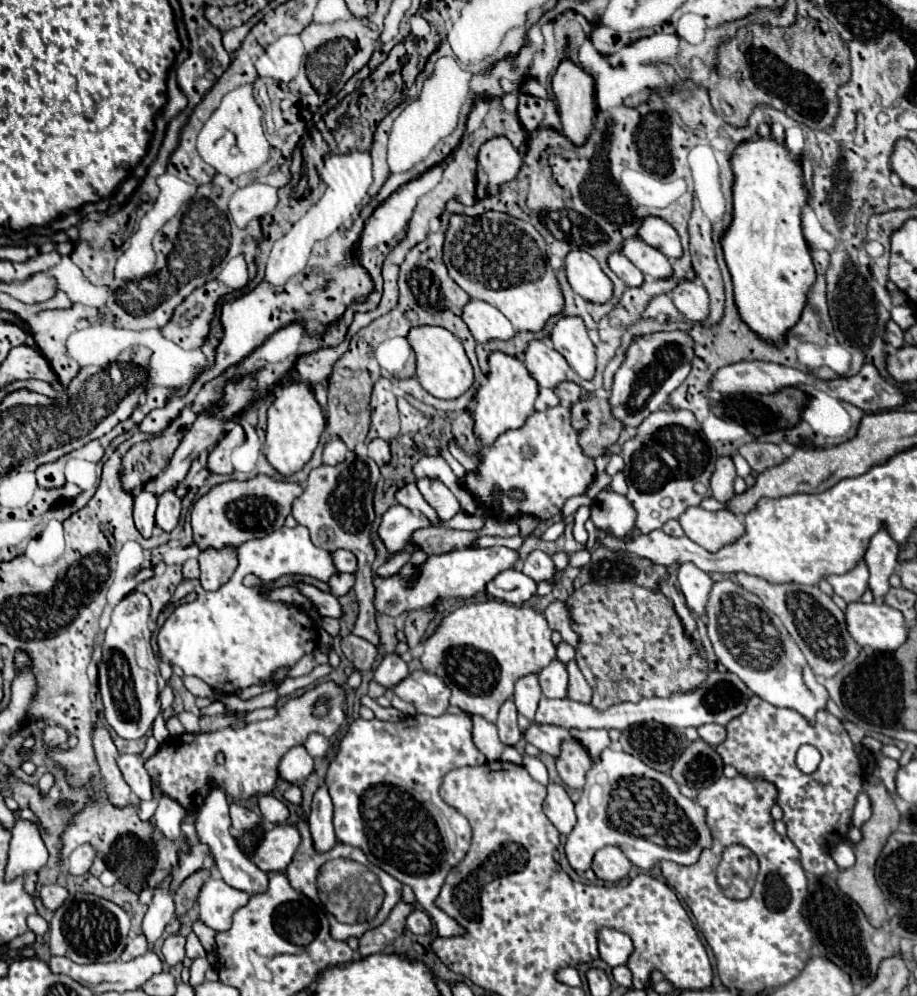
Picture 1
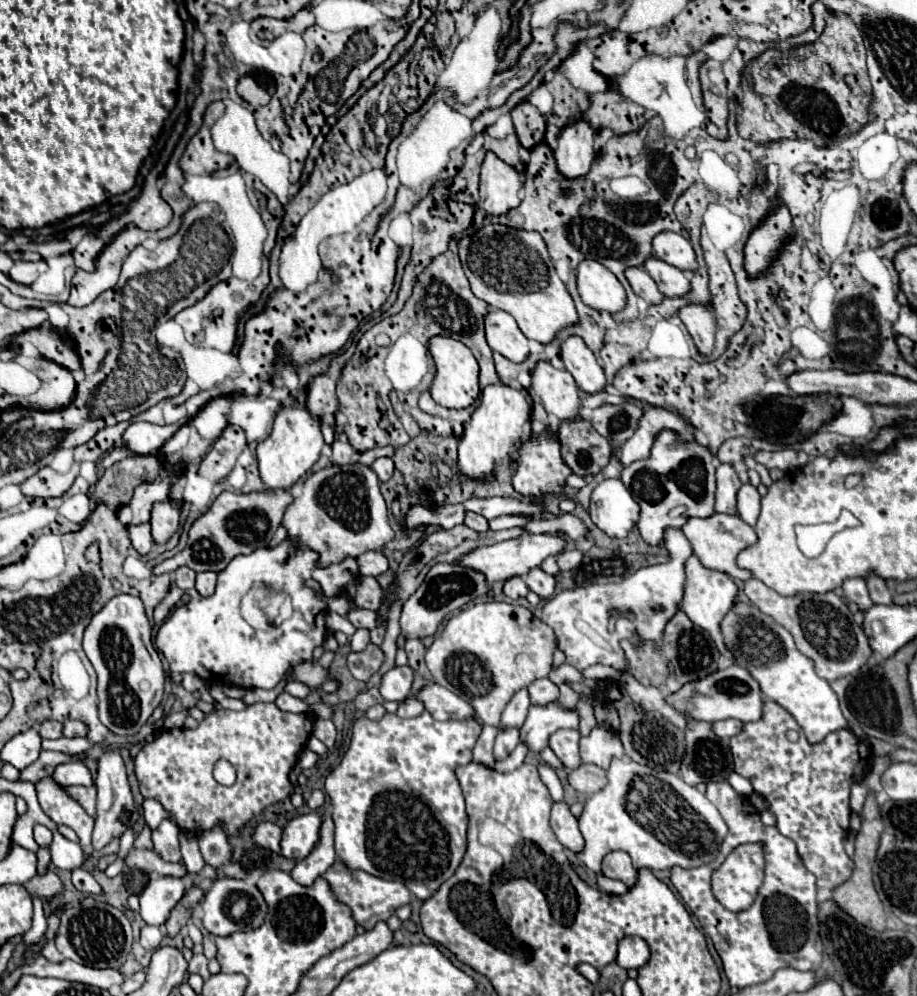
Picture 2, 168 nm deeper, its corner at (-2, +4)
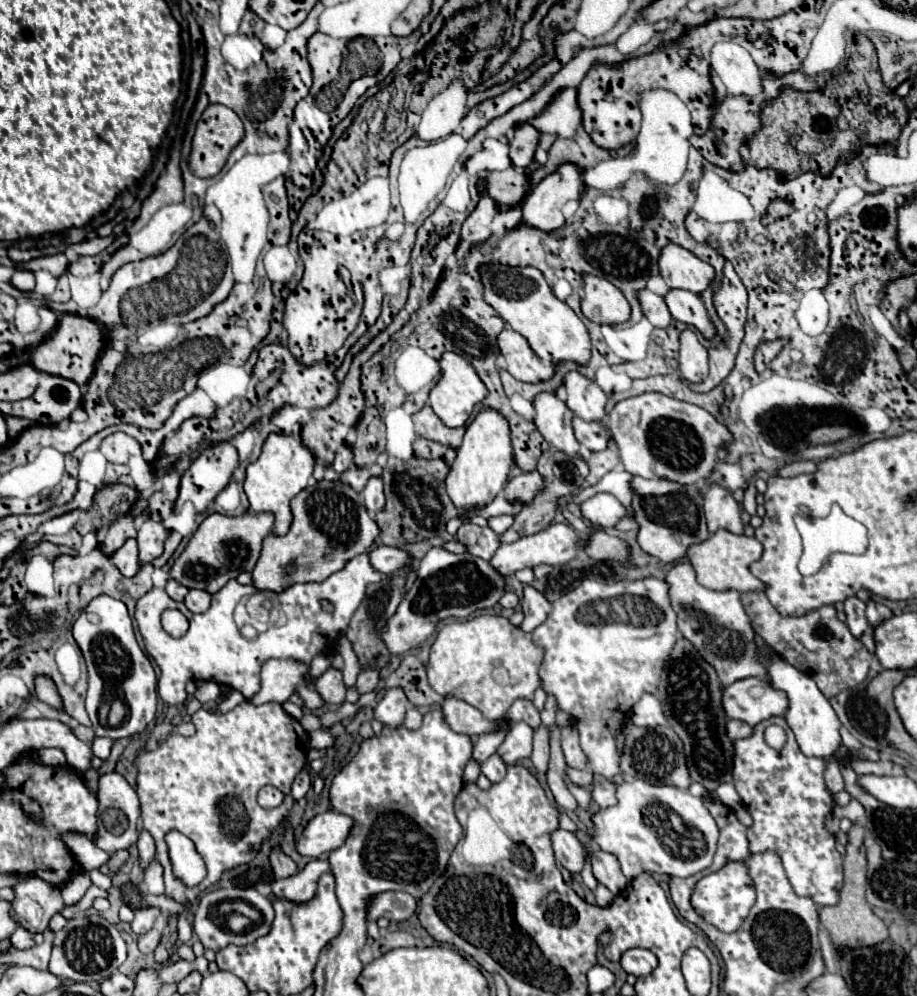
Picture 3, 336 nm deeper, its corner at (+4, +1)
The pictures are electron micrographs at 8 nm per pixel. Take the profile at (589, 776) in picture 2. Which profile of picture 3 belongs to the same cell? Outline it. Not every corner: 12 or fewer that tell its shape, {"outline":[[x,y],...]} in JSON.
{"outline":[[608,779],[592,783],[592,799],[600,807],[616,803],[614,783]]}

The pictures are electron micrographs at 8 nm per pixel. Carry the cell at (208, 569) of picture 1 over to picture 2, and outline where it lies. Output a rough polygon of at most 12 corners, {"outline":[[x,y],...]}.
{"outline":[[202,572],[196,576],[200,596],[214,594],[216,574]]}

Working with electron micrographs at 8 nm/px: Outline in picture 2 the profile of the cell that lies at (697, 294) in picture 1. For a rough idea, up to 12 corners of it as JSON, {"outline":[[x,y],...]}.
{"outline":[[684,306],[678,316],[698,352],[714,350],[714,320],[710,308]]}

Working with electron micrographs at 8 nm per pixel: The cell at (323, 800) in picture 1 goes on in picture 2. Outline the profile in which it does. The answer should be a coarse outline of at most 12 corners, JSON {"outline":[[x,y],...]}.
{"outline":[[324,816],[320,844],[290,876],[310,886],[336,862],[334,824]]}

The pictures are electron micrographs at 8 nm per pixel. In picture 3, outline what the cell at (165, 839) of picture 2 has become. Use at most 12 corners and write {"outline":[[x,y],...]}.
{"outline":[[158,857],[144,871],[148,893],[164,893],[162,865]]}

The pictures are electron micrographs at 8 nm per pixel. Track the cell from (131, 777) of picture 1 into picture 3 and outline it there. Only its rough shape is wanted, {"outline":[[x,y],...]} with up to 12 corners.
{"outline":[[146,829],[140,831],[136,847],[142,867],[152,861],[154,839]]}

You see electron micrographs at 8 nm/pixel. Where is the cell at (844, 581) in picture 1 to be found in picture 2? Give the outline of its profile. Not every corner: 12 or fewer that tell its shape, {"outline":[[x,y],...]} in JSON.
{"outline":[[860,578],[842,584],[846,598],[866,612],[872,606],[866,582]]}

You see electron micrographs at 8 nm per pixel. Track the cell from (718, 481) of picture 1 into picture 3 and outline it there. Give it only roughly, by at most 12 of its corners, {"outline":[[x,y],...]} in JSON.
{"outline":[[720,483],[704,495],[710,533],[744,529],[738,501]]}

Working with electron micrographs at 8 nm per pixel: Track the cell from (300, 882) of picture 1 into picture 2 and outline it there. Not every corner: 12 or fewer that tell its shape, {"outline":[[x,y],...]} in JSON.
{"outline":[[336,862],[324,878],[366,930],[412,900],[390,882]]}

